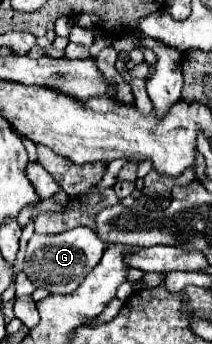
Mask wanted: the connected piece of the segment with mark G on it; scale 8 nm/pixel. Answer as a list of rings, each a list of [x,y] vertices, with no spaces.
[[[77,226],[55,236],[35,234],[27,244],[25,274],[37,288],[47,288],[51,294],[69,294],[75,292],[81,280],[97,266],[103,250],[105,244],[95,236],[91,228],[85,226]]]

